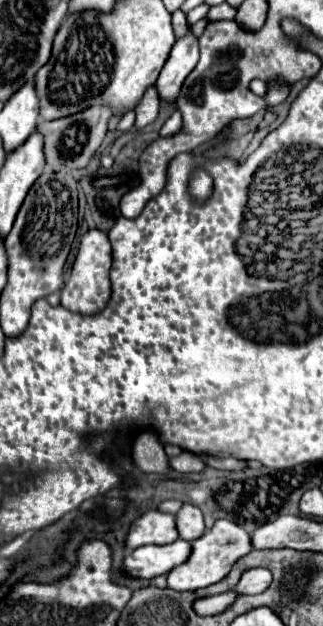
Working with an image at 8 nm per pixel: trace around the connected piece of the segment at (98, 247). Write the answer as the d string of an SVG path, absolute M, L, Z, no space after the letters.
M87 231L81 239L77 259L71 269L71 277L65 283L61 291L61 305L65 309L71 309L81 315L95 315L101 313L109 299L111 299L111 279L109 279L109 269L111 269L111 245L109 237L103 231Z

